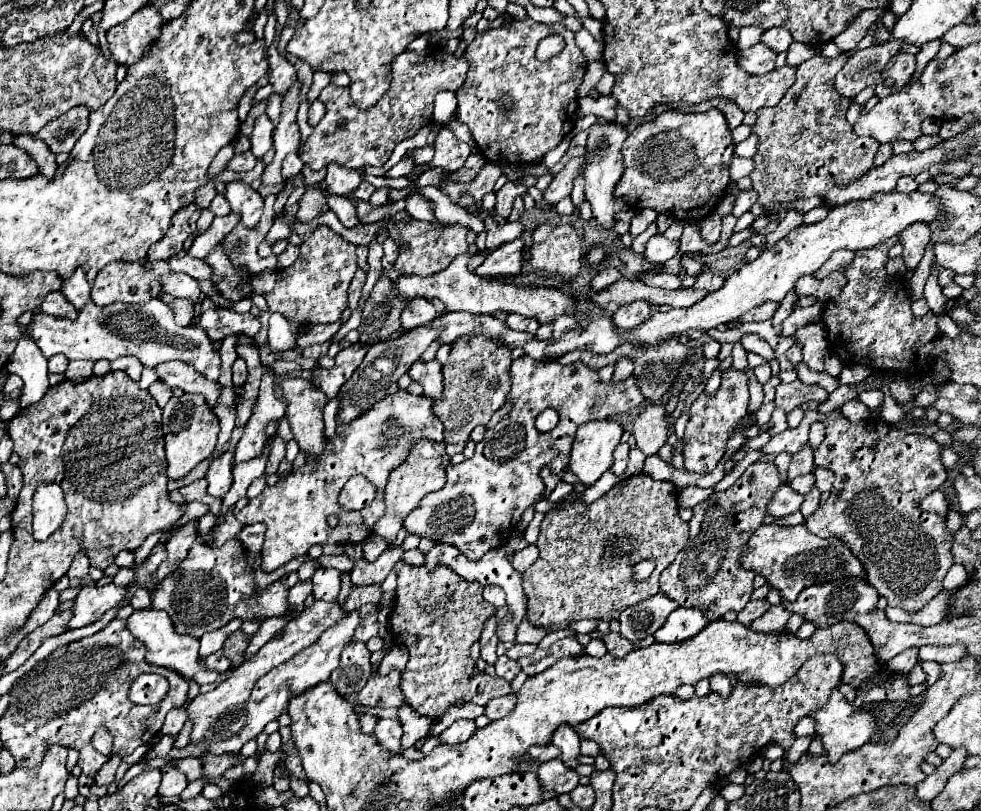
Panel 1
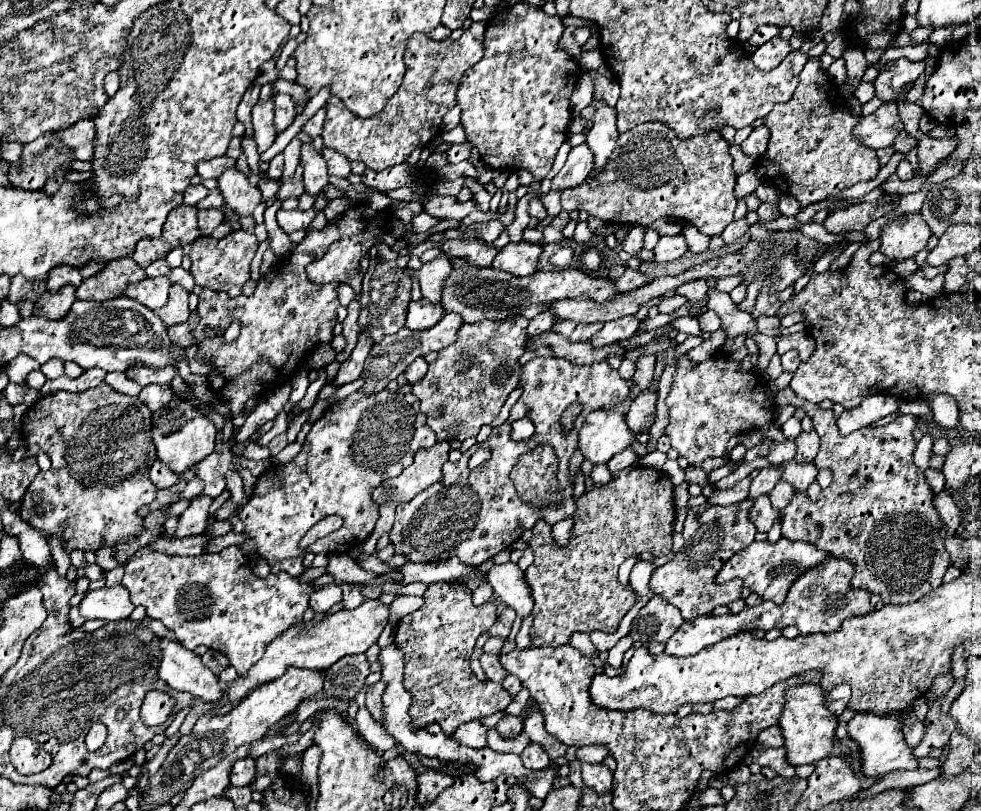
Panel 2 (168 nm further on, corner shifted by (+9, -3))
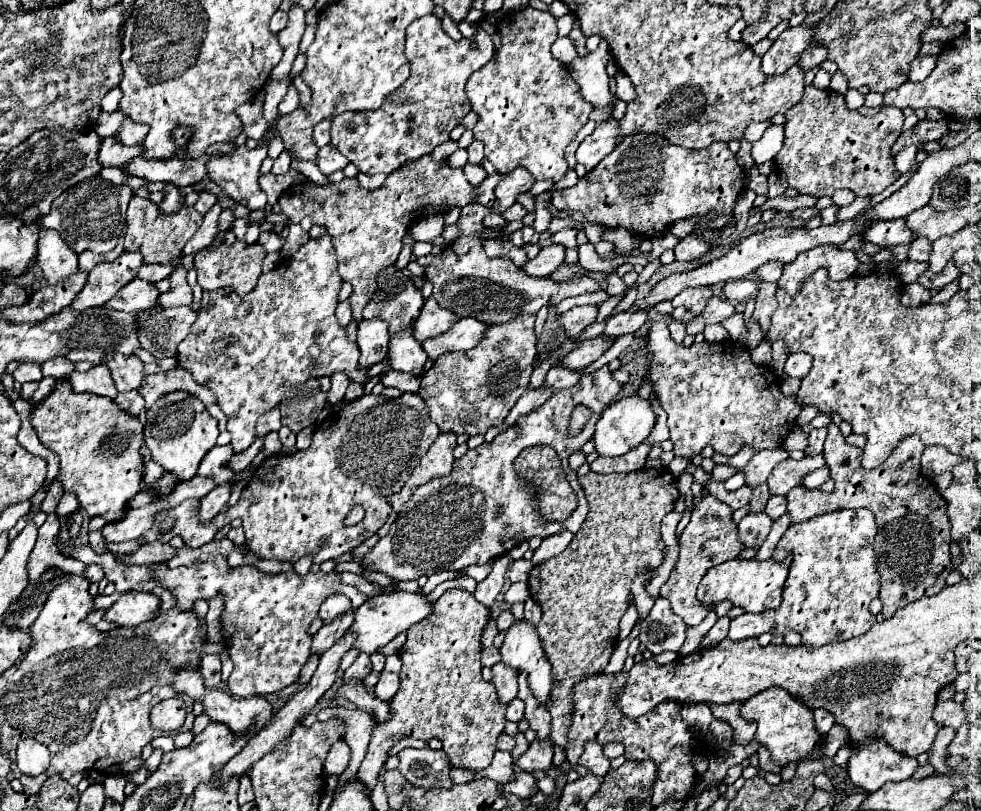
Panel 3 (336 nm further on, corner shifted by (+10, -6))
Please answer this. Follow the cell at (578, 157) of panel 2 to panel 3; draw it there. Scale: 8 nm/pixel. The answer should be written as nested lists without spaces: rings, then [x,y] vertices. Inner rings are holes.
[[[618,120],[602,122],[594,134],[582,140],[576,152],[576,160],[586,166],[586,170],[592,170],[604,156],[608,156],[620,142],[620,126]]]

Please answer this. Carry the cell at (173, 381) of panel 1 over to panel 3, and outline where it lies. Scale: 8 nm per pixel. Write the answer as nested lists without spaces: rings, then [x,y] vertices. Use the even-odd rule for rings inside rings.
[[[106,354],[104,362],[110,368],[112,380],[118,388],[118,392],[136,390],[140,382],[144,380],[144,364],[136,356],[124,356],[124,354]]]

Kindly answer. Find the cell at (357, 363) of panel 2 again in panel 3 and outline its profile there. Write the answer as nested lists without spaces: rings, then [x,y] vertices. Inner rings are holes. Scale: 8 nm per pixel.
[[[382,318],[362,320],[358,324],[358,346],[360,346],[360,368],[378,364],[388,354],[388,322]]]

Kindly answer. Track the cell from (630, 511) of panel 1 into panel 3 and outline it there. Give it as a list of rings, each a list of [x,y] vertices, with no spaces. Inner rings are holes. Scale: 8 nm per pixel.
[[[660,466],[660,468],[642,468],[628,474],[594,474],[588,472],[586,476],[578,478],[580,486],[586,492],[590,512],[582,524],[582,528],[576,532],[574,540],[568,544],[568,548],[546,560],[544,564],[534,566],[530,572],[530,596],[542,606],[542,618],[536,624],[536,630],[540,634],[544,652],[552,664],[552,674],[556,686],[552,688],[552,704],[548,706],[548,712],[552,716],[552,732],[550,738],[556,746],[562,750],[568,746],[568,728],[572,724],[572,690],[578,682],[582,682],[590,674],[604,672],[612,650],[618,642],[618,622],[632,604],[632,580],[644,572],[654,570],[664,560],[664,542],[660,538],[660,522],[662,518],[674,510],[674,502],[680,498],[680,492],[676,488],[676,476]]]

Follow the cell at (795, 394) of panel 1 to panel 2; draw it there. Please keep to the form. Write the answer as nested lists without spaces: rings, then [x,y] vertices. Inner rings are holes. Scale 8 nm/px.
[[[789,387],[781,389],[775,397],[777,405],[803,407],[813,419],[813,427],[821,437],[821,447],[813,465],[817,469],[831,469],[833,483],[821,491],[817,501],[807,499],[807,495],[795,493],[791,503],[783,509],[781,525],[783,537],[801,539],[813,543],[815,547],[831,553],[833,557],[845,559],[855,567],[853,587],[877,593],[885,605],[907,605],[919,601],[923,595],[941,585],[947,567],[951,565],[949,553],[943,547],[947,527],[941,521],[935,505],[933,491],[923,475],[923,471],[913,463],[913,451],[917,441],[911,431],[915,429],[915,415],[901,415],[883,427],[861,427],[851,435],[843,437],[837,431],[837,419],[831,409],[821,409],[817,403],[809,403],[797,397]]]

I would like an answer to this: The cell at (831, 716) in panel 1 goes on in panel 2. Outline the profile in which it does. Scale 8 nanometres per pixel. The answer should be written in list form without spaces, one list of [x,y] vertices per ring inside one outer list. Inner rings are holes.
[[[797,685],[797,687],[791,687],[785,695],[785,707],[783,707],[783,715],[781,715],[781,721],[779,721],[779,727],[783,731],[783,737],[785,737],[785,745],[787,745],[787,759],[791,765],[815,765],[817,761],[825,759],[831,749],[833,749],[833,743],[835,743],[835,731],[837,731],[837,717],[829,711],[827,707],[827,701],[825,701],[827,693],[823,691],[823,687],[819,685]]]

